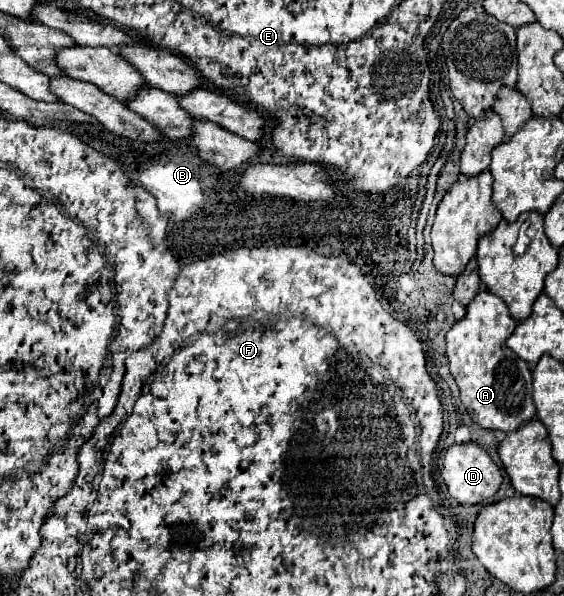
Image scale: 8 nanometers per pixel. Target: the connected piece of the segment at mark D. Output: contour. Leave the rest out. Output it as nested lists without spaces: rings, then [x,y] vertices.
[[[468,442],[468,444],[454,444],[446,450],[442,458],[442,472],[440,476],[444,478],[448,492],[460,502],[460,504],[480,504],[486,498],[494,496],[502,484],[502,474],[500,468],[494,464],[494,460],[482,450],[478,444]]]

